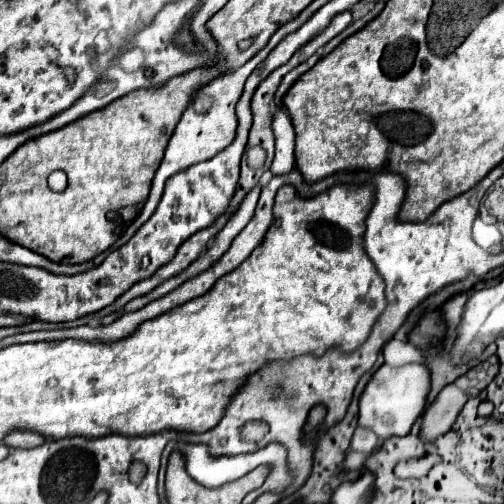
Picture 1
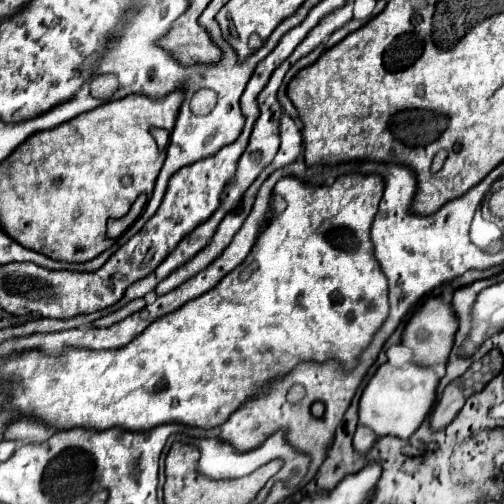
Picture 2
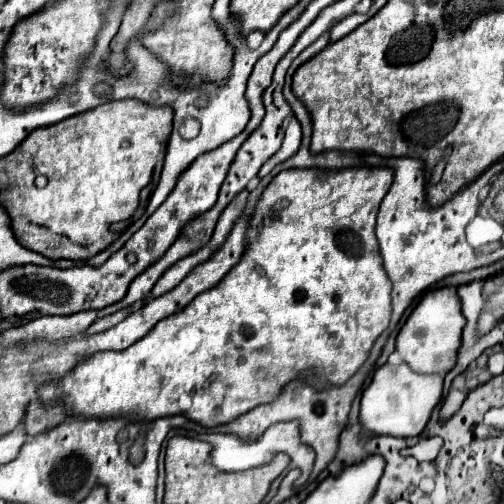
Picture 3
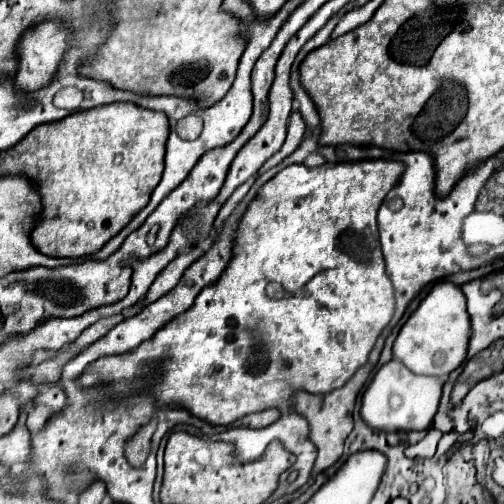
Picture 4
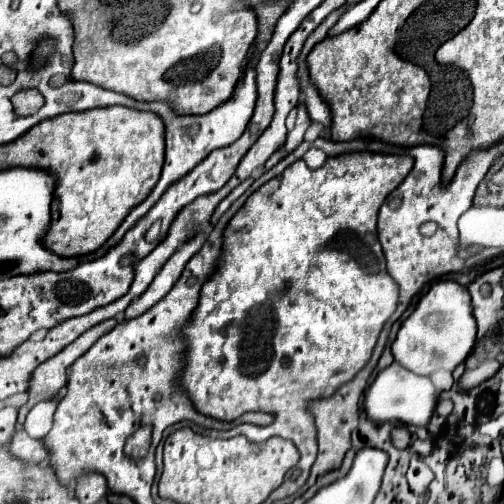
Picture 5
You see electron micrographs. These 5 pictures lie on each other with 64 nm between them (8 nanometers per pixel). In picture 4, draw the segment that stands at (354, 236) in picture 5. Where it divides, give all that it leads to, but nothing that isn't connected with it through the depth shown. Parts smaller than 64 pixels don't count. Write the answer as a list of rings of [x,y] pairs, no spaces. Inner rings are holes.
[[[346,160],[346,162],[326,162],[318,168],[306,168],[304,164],[294,164],[284,168],[282,172],[278,172],[272,180],[268,180],[256,194],[256,198],[250,202],[250,206],[246,208],[244,216],[238,222],[238,230],[234,236],[234,246],[232,246],[232,258],[228,262],[228,266],[224,268],[224,272],[220,274],[220,278],[206,286],[194,306],[190,310],[186,310],[184,314],[180,314],[178,318],[174,318],[168,326],[164,326],[162,330],[156,332],[156,336],[144,344],[140,344],[140,348],[136,348],[134,352],[128,352],[124,356],[106,356],[100,358],[98,362],[94,362],[92,366],[88,366],[88,370],[84,372],[84,376],[80,378],[84,388],[96,386],[96,384],[106,384],[108,388],[112,388],[112,392],[128,392],[132,388],[136,388],[136,384],[140,380],[144,380],[144,376],[148,374],[148,366],[152,360],[162,360],[158,366],[158,378],[156,378],[156,386],[152,388],[156,400],[160,406],[184,406],[186,410],[190,410],[194,416],[210,422],[210,424],[232,424],[234,420],[242,418],[244,414],[252,414],[252,412],[260,412],[260,410],[268,410],[268,408],[278,408],[282,412],[282,418],[278,418],[274,422],[274,440],[280,440],[292,454],[296,454],[296,464],[294,470],[300,472],[300,476],[294,480],[294,484],[288,484],[284,480],[284,484],[280,484],[280,496],[296,492],[300,486],[306,484],[310,470],[314,466],[316,460],[316,446],[310,440],[310,428],[308,428],[308,420],[304,420],[304,416],[300,416],[298,412],[292,410],[292,400],[296,396],[296,392],[310,392],[310,394],[328,394],[340,386],[344,386],[354,372],[368,360],[370,350],[376,344],[376,338],[380,336],[380,332],[386,328],[386,324],[390,322],[392,314],[394,314],[394,286],[384,270],[384,258],[382,258],[382,250],[378,244],[378,228],[376,228],[376,214],[378,208],[382,204],[382,200],[386,198],[386,194],[394,188],[394,184],[398,182],[398,178],[404,172],[404,164],[396,162],[396,160]]]

